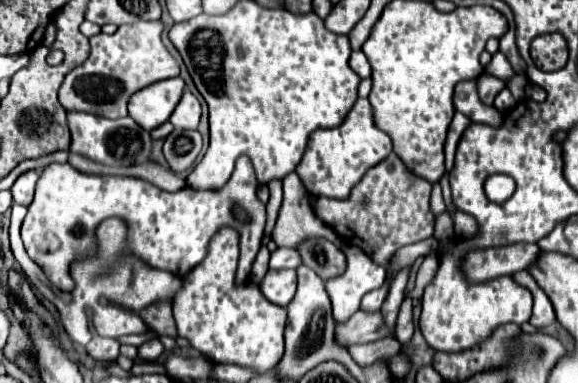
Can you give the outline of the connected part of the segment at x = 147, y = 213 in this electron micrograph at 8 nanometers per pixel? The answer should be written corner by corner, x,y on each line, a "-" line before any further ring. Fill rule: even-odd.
247,158
237,160
231,180
219,192
203,192
189,186
179,192
165,192
141,178
95,176
83,174
69,164
51,164
41,172
35,198
21,226
21,238
27,254
43,268
47,278
59,290
71,292
75,282
69,274
69,264
93,248
95,228
105,218
117,216
127,224
127,248
131,254
141,258
147,266
151,264
151,268
167,270
177,276
191,272
191,268
203,260
203,254
207,254
207,244
217,228
229,224
241,236
241,260
235,280
243,284
249,282
265,228
265,204
261,204
255,194
257,186
259,182
-
235,206
243,208
247,214
245,222
235,218
-
75,240
79,240
79,248
75,248

